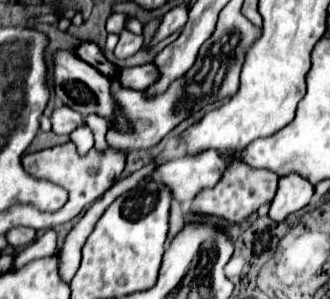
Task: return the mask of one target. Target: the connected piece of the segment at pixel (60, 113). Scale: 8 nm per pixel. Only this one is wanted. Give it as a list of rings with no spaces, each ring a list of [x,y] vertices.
[[[68,106],[54,108],[50,120],[52,120],[54,134],[70,134],[74,130],[74,126],[78,126],[78,122],[84,122],[82,114],[78,114],[76,110],[70,110]]]

